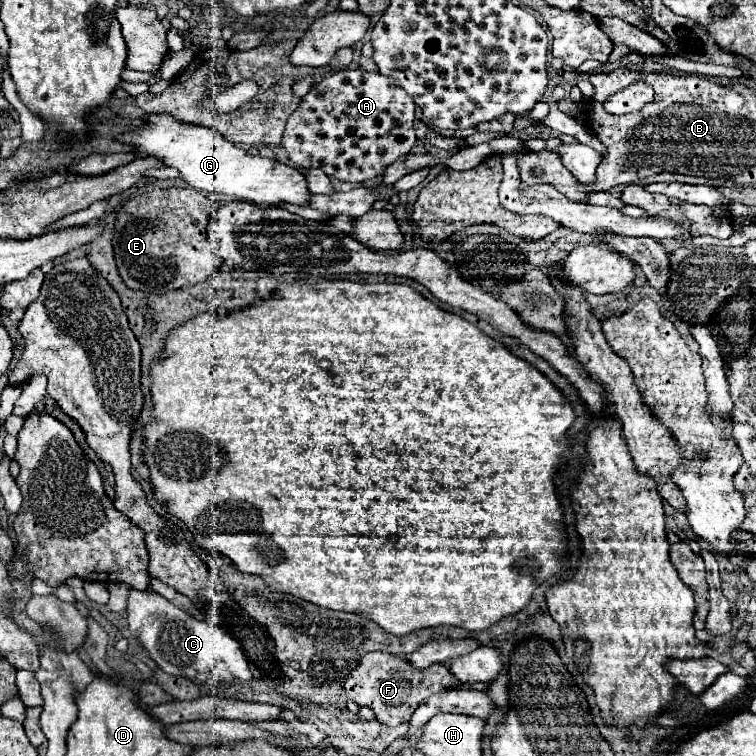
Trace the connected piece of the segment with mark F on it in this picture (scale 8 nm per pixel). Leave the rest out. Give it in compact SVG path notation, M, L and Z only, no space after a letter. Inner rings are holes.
M366 653L358 665L350 671L350 675L344 681L346 695L358 703L366 705L374 711L376 719L384 725L396 727L410 721L410 715L414 709L430 697L430 693L440 693L450 687L454 687L458 681L450 677L448 669L444 665L430 665L428 669L414 669L406 659L394 657L390 653Z

